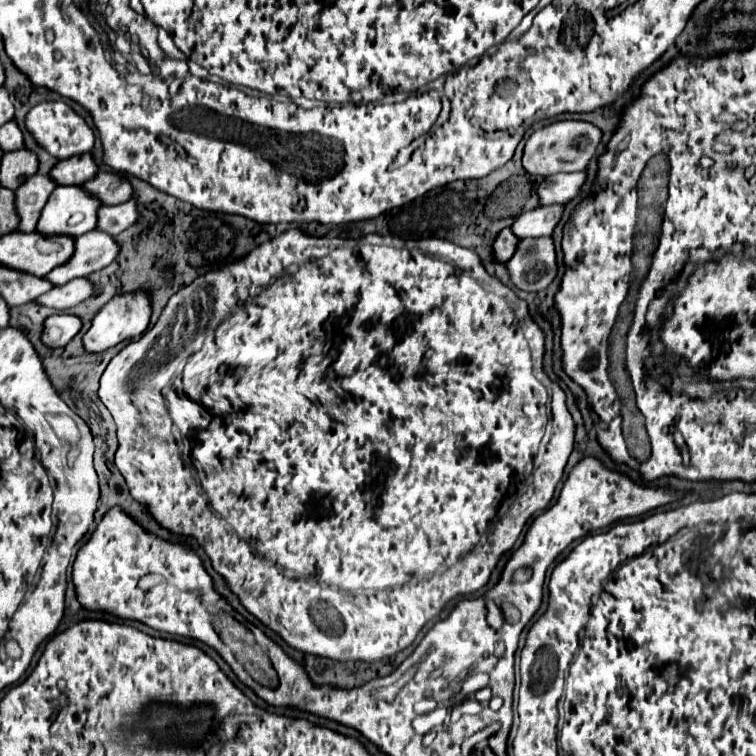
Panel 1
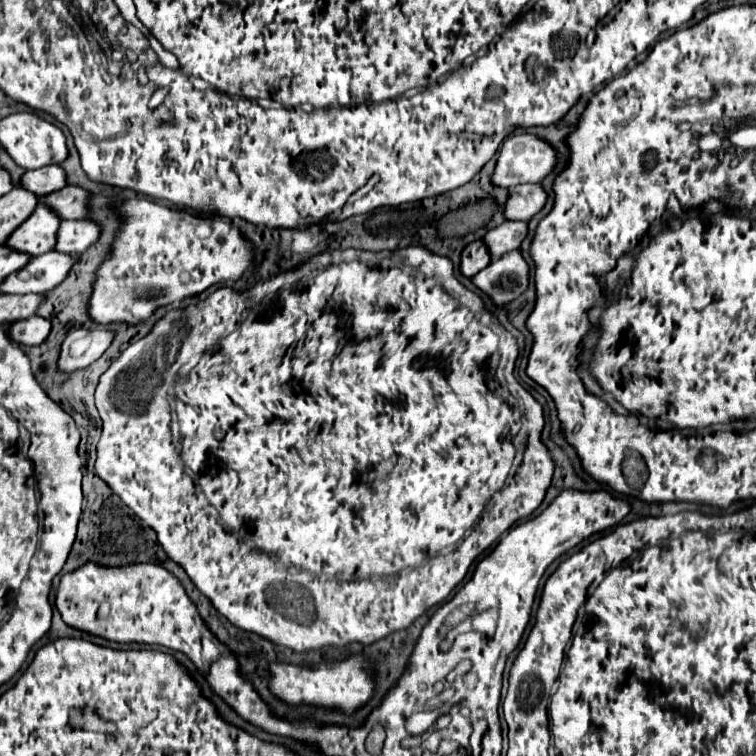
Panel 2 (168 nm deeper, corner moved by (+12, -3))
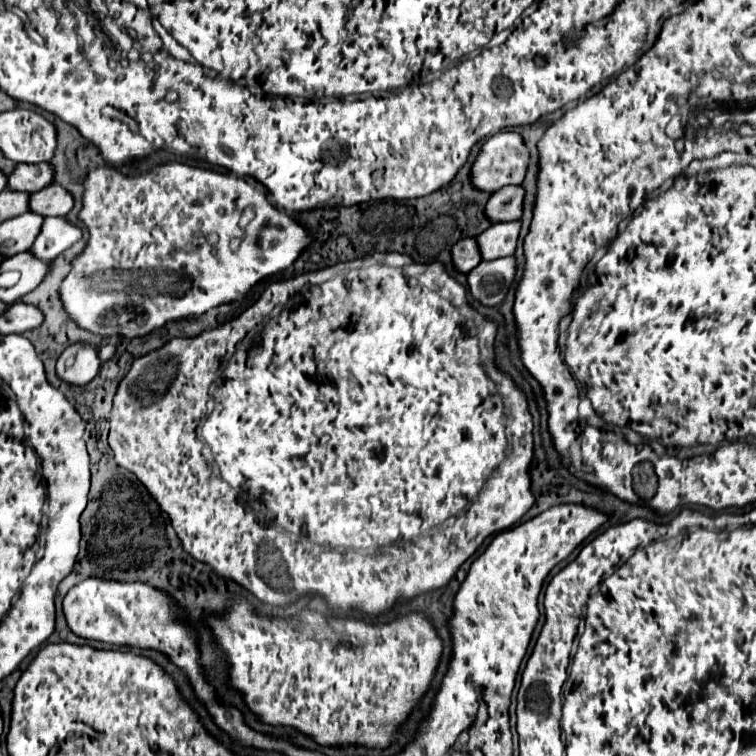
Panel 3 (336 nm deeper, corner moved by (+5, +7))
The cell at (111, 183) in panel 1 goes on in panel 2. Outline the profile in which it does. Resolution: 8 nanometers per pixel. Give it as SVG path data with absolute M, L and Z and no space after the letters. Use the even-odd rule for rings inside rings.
M66 185L56 193L40 197L38 201L48 203L62 219L84 219L90 213L90 197L90 191L76 185Z

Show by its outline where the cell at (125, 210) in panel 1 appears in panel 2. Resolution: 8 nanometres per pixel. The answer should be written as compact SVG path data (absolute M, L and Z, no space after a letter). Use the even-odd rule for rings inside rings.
M72 219L72 221L62 221L60 231L58 231L58 243L56 251L62 253L80 253L86 251L96 239L100 239L100 223L94 219Z

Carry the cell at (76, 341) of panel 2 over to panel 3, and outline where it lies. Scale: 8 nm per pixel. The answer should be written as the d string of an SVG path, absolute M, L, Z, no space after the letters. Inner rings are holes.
M71 345L61 353L57 365L59 365L57 377L61 381L83 387L89 381L93 381L93 377L99 373L101 361L97 357L95 347L83 349L83 345Z

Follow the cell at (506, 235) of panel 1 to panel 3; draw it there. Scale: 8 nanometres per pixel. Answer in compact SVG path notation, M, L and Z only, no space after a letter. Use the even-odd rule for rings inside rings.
M463 239L463 241L457 241L453 247L451 247L451 259L453 259L453 267L459 271L459 273L469 273L473 267L477 267L481 263L481 255L479 255L479 249L477 249L477 243L475 239Z

